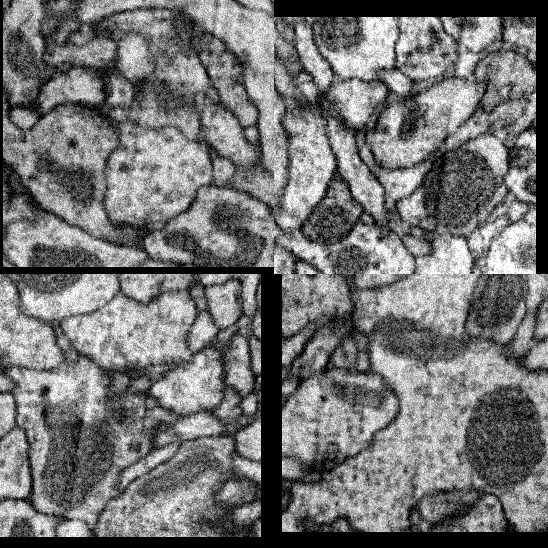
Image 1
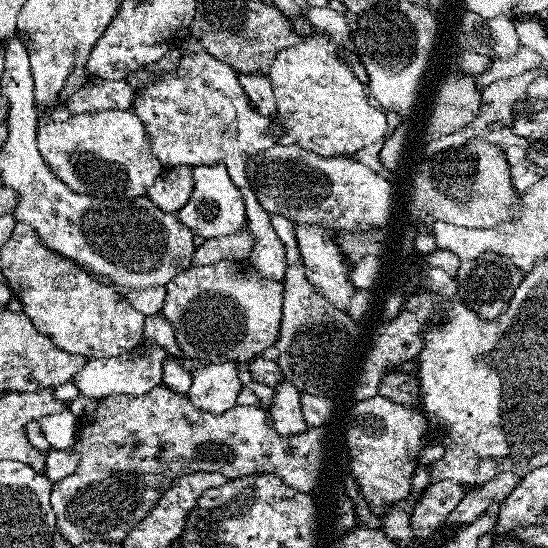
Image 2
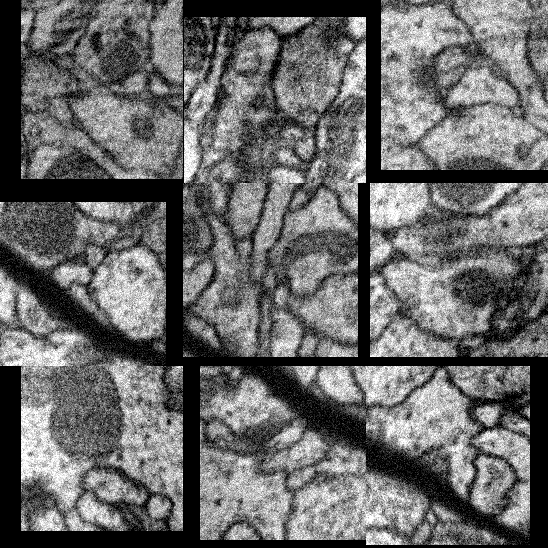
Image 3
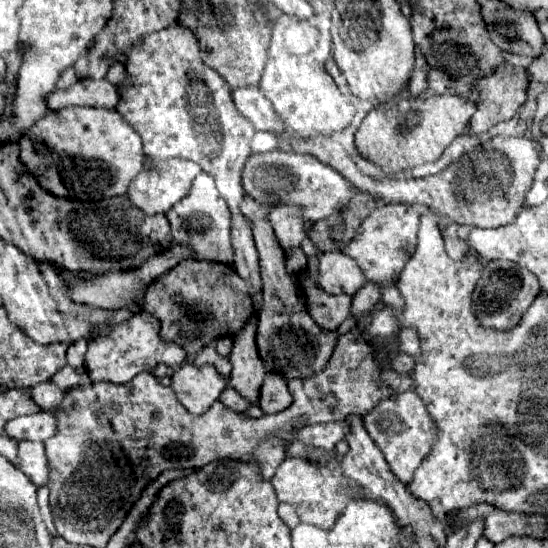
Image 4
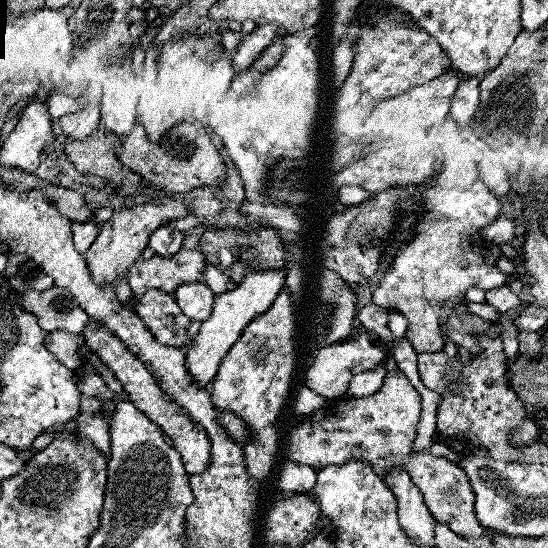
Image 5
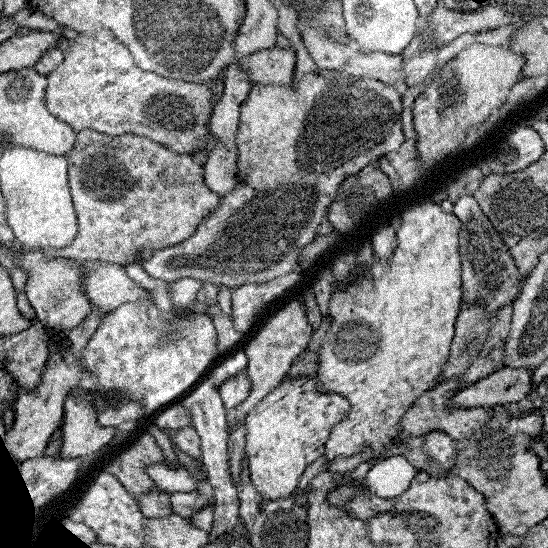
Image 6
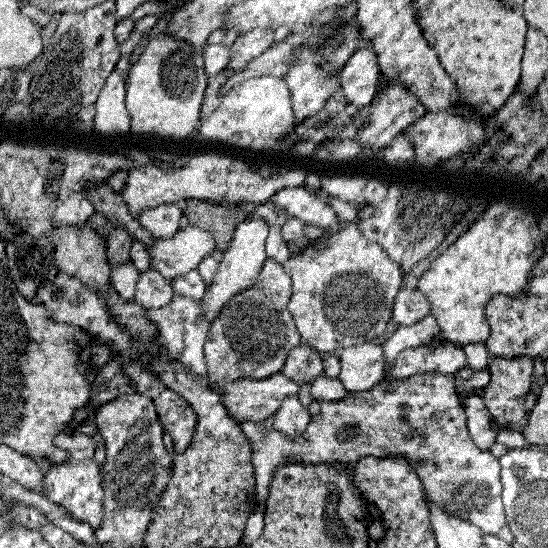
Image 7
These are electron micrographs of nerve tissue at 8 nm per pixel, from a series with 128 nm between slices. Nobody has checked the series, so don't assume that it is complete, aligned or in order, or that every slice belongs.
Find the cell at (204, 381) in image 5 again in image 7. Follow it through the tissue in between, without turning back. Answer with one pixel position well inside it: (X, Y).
(240, 264)

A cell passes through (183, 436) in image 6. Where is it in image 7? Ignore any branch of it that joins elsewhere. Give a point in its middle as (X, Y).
(313, 520)

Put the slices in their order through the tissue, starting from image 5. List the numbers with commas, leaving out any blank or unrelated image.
5, 7, 2, 4, 3, 1, 6

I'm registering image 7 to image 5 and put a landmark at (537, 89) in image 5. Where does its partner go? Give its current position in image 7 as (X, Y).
(537, 120)

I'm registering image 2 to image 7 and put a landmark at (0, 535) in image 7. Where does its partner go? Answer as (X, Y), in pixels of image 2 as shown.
(531, 543)

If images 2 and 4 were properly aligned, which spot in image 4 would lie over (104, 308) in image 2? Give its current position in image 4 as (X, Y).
(88, 305)

